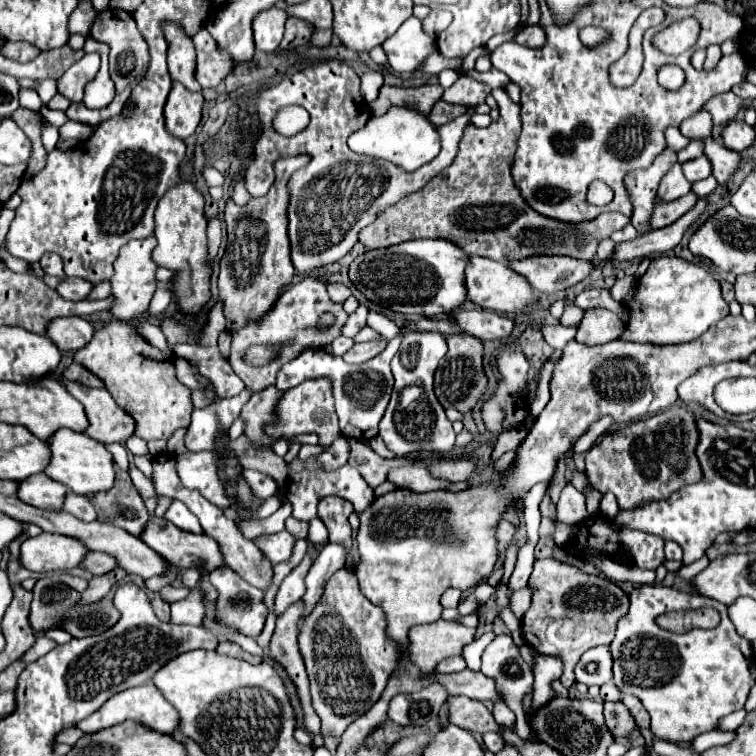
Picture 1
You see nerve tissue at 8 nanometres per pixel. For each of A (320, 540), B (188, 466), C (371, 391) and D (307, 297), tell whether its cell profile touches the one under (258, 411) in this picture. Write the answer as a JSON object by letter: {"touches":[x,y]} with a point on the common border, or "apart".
{"A":"apart","B":"apart","C":{"touches":[278,388]},"D":{"touches":[263,389]}}

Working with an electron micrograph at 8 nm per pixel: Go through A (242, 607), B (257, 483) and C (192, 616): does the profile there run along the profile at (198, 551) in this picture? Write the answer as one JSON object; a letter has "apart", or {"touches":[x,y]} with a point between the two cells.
{"A":{"touches":[215,569]},"B":"apart","C":{"touches":[203,566]}}

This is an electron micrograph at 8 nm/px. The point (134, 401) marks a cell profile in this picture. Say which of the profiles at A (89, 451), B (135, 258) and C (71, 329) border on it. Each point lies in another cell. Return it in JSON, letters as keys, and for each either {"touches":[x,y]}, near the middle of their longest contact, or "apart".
{"A":"apart","B":{"touches":[122,321]},"C":{"touches":[88,342]}}

